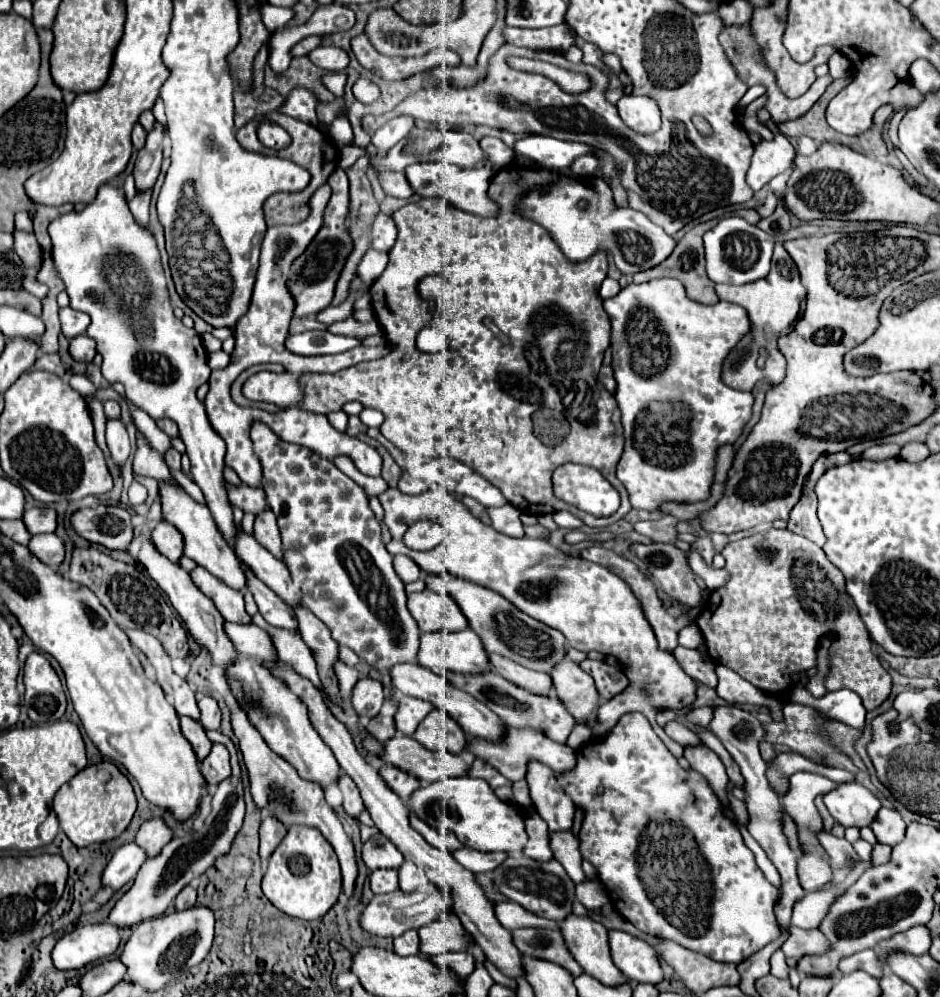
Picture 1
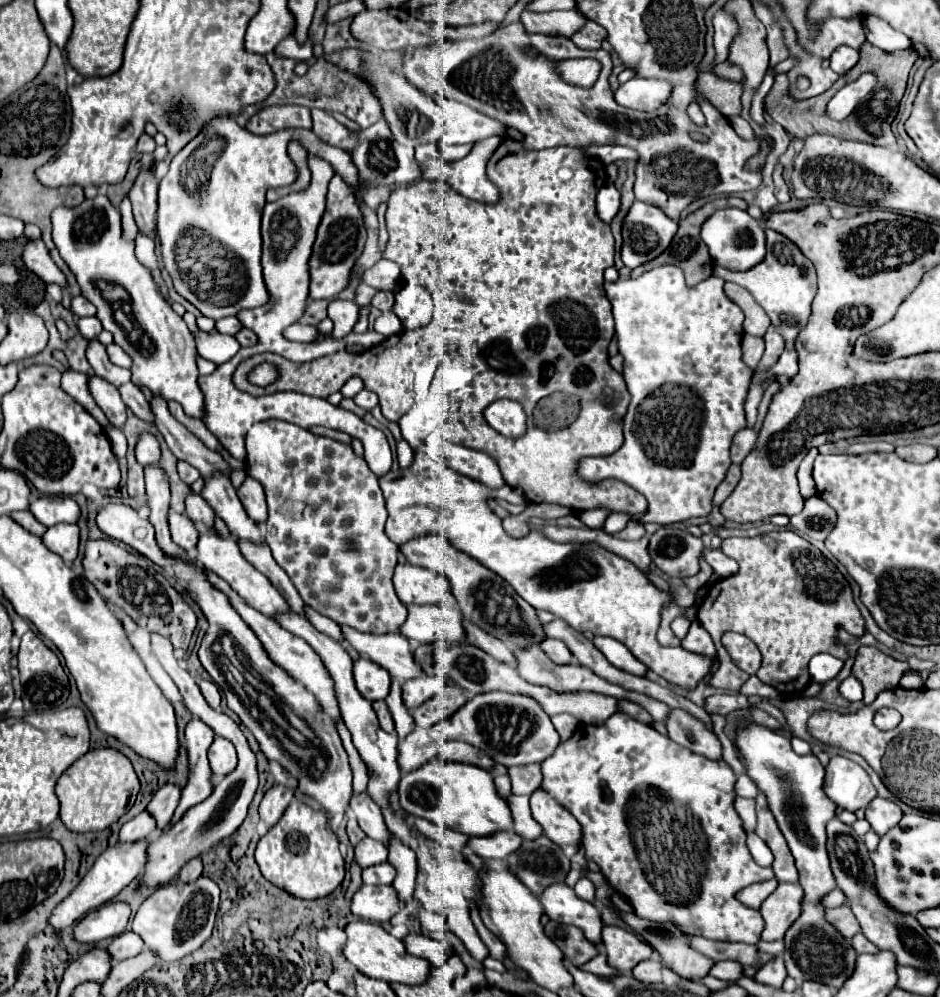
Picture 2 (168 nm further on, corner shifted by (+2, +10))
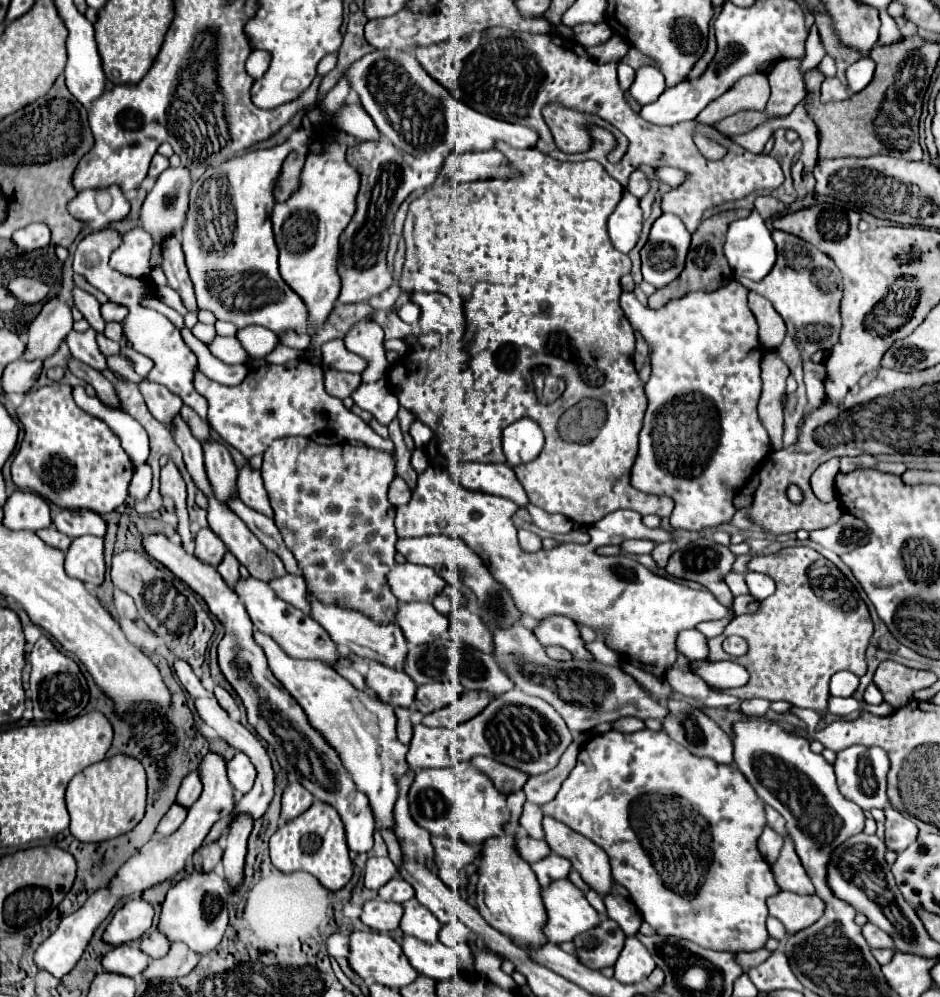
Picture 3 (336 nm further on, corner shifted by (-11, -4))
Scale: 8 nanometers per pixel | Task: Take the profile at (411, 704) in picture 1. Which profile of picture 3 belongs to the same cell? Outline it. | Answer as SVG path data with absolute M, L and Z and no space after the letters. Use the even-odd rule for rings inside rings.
M446 681L446 683L428 683L428 685L418 687L414 705L420 713L426 715L426 713L432 713L436 709L442 709L442 707L454 703L458 693L460 693L458 683L450 683L450 681Z

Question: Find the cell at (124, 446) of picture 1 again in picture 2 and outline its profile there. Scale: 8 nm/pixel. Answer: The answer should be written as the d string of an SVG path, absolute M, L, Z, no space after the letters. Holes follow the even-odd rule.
M97 375L89 379L89 389L91 389L91 395L95 397L97 405L101 407L101 411L107 415L109 423L117 429L123 429L125 419L127 419L127 405L123 403L119 391Z

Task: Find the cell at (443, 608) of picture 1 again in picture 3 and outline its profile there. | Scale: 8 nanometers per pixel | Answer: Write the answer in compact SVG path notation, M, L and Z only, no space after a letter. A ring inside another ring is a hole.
M404 561L388 573L388 585L400 603L410 603L432 601L448 583L432 567Z

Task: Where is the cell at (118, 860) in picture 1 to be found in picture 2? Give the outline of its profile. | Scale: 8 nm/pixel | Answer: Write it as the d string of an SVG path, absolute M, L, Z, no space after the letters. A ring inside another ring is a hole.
M139 813L137 817L133 817L131 821L127 821L121 831L119 831L119 843L135 843L135 841L143 841L151 835L151 831L155 831L155 819L149 813Z

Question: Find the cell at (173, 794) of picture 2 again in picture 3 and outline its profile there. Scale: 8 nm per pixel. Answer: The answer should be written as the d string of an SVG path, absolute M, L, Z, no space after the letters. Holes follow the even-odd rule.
M198 769L188 773L180 785L180 791L178 791L178 803L184 805L184 807L192 807L192 803L200 797L202 793L202 781L200 781L200 775L198 775Z

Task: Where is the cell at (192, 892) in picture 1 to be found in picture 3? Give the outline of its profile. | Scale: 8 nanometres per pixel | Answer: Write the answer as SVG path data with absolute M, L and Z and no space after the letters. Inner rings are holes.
M208 843L208 845L200 845L194 851L194 867L198 867L200 871L212 871L222 859L222 847L220 843Z

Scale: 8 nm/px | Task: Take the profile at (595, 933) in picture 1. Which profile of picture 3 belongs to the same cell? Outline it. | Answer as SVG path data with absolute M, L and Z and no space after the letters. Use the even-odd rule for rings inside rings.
M568 879L552 881L546 889L542 889L542 901L548 915L544 935L556 945L572 941L576 935L600 923L596 909Z

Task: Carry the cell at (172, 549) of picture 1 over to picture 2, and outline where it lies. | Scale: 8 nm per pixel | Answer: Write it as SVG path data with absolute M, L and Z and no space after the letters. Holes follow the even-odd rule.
M169 513L169 531L171 531L171 539L175 545L183 547L189 557L195 557L195 543L197 543L197 529L193 525L193 521L185 515L179 513Z

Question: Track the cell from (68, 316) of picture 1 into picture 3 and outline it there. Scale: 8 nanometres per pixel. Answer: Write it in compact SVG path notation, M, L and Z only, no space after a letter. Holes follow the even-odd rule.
M104 303L102 305L102 317L106 321L124 321L124 317L128 315L128 307L118 305L118 303Z

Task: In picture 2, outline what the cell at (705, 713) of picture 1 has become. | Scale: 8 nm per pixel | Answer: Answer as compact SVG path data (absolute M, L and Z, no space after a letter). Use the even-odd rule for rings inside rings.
M719 693L719 695L711 695L711 697L705 699L705 711L711 713L711 715L715 713L715 715L723 715L725 717L725 715L729 715L735 709L745 709L745 707L749 707L749 701L741 693L737 693L737 695Z

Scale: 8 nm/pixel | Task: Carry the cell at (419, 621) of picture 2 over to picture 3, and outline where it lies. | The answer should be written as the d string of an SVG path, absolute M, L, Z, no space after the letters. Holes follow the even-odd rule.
M398 603L398 615L396 615L396 623L400 625L402 633L406 635L410 645L422 645L422 643L430 643L434 641L438 635L448 633L448 617L440 615L432 603Z

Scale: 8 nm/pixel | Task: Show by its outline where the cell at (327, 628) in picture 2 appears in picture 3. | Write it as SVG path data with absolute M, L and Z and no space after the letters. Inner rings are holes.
M286 573L284 577L280 579L274 579L274 581L268 581L268 585L272 587L272 591L276 591L276 597L302 609L304 613L308 613L308 601L306 601L306 583L300 575L290 575Z

